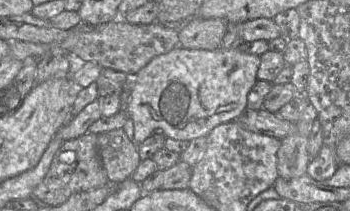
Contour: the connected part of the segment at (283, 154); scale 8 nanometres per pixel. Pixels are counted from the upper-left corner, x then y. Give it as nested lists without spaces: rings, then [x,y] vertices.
[[[308,104],[300,118],[295,123],[297,131],[280,141],[277,152],[277,170],[281,178],[291,179],[306,174],[310,161],[307,143],[312,121],[317,118],[313,105]]]

